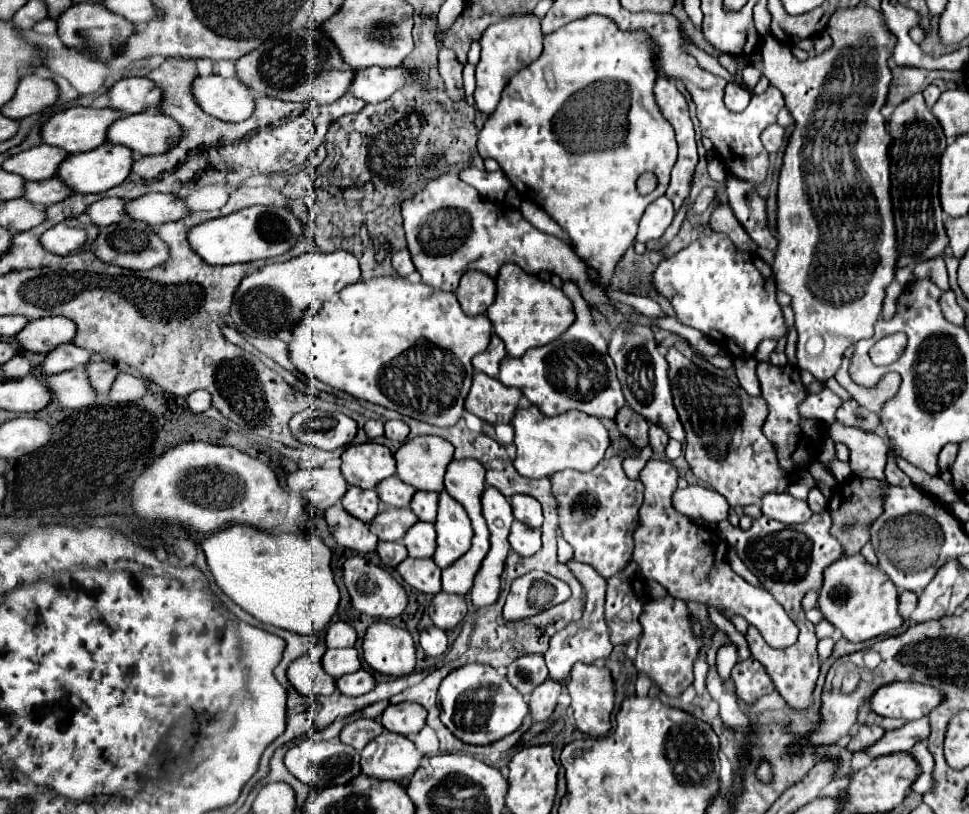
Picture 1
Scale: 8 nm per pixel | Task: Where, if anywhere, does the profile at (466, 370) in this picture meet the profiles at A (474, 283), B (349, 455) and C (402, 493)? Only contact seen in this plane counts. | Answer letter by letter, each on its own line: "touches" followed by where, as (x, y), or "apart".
A: touches (462, 308)
B: apart
C: apart

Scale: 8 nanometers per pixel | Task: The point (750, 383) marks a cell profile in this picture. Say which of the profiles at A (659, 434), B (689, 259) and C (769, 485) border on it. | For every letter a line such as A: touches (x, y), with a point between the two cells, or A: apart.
A: apart
B: touches (744, 356)
C: touches (746, 391)

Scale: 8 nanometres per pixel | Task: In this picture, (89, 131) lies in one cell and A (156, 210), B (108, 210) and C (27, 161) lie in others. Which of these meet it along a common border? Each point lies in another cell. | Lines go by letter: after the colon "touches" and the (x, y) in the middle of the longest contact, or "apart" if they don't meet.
A: apart
B: apart
C: touches (56, 147)

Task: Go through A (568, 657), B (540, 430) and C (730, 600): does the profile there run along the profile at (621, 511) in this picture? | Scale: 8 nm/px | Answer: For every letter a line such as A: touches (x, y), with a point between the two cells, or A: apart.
A: touches (589, 566)
B: touches (577, 469)
C: touches (638, 517)

